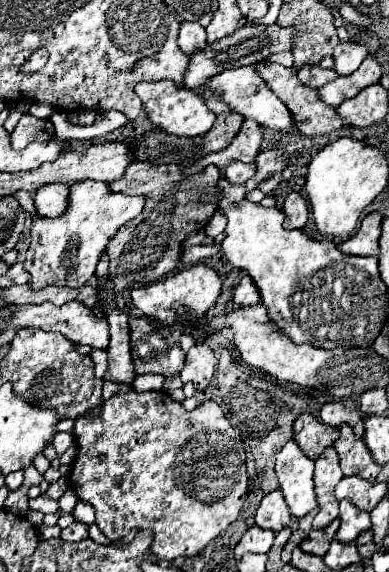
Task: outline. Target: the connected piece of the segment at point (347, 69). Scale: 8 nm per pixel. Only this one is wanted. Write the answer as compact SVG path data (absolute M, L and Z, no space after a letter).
M354 41L340 43L332 53L334 71L338 75L350 75L360 67L360 63L366 59L366 55L368 55L368 47L362 43L354 43Z

